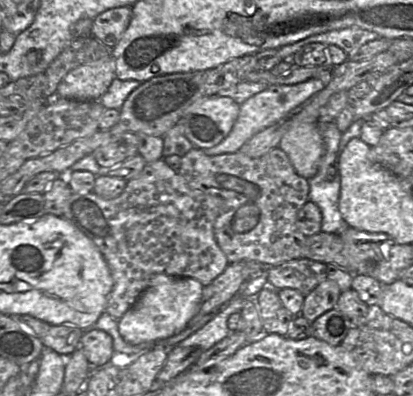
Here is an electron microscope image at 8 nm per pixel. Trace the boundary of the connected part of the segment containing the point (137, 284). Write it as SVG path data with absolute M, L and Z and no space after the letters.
M159 159L147 163L138 176L127 181L124 191L114 199L104 199L94 192L72 193L61 217L90 238L103 254L113 278L105 312L119 320L156 274L194 278L207 286L226 269L229 262L214 234L214 222L223 212L224 203L220 196L189 188L177 171Z

